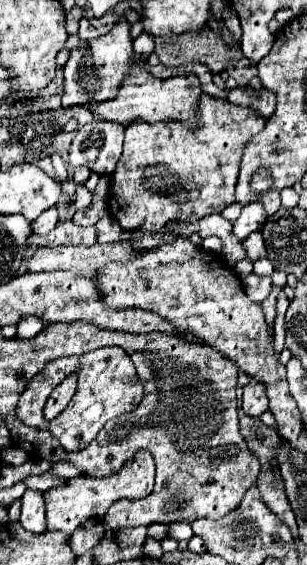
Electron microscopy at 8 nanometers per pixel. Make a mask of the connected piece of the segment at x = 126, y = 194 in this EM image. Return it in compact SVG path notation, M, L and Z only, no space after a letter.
M206 93L198 99L198 127L188 127L184 123L130 123L126 127L124 153L116 171L110 175L110 197L108 209L120 221L124 231L158 231L168 219L200 219L214 211L222 211L226 205L234 203L234 189L240 171L240 155L252 139L264 129L266 119L248 107L238 107L222 99L214 99Z

